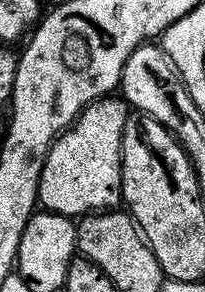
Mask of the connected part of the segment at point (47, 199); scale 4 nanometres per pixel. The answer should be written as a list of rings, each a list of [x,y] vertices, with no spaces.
[[[121,98],[98,99],[88,104],[54,140],[38,186],[38,201],[45,210],[85,217],[117,208],[122,203],[122,138],[127,118],[128,107]]]

